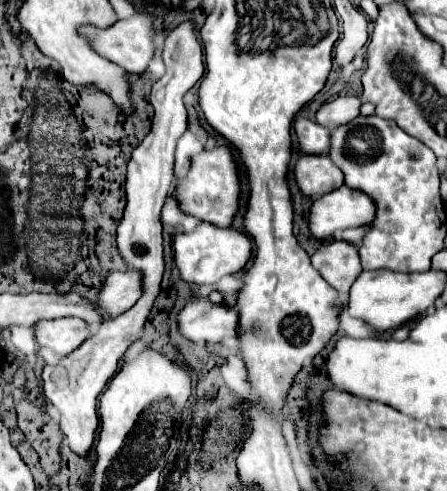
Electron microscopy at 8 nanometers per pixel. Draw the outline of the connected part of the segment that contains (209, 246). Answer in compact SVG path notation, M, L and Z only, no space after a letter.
M203 222L195 232L177 234L173 240L173 250L175 250L177 268L185 282L215 284L223 276L237 274L245 268L245 264L251 258L251 238L245 232L233 228L217 228Z

